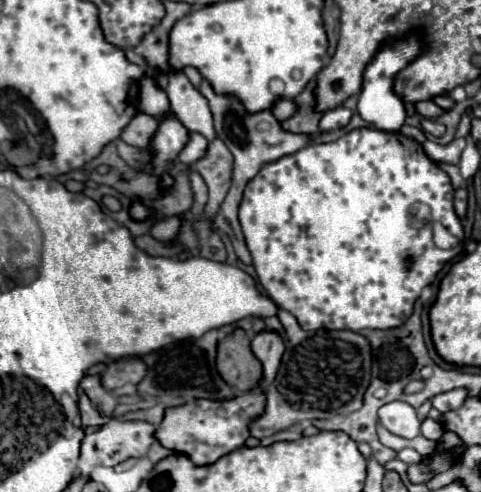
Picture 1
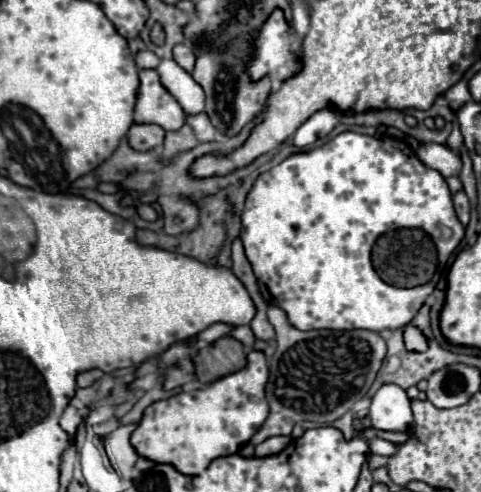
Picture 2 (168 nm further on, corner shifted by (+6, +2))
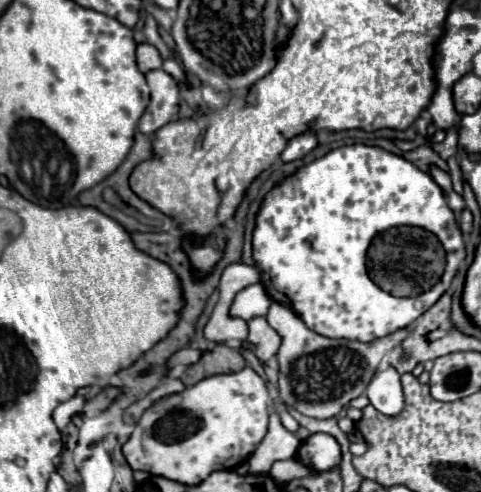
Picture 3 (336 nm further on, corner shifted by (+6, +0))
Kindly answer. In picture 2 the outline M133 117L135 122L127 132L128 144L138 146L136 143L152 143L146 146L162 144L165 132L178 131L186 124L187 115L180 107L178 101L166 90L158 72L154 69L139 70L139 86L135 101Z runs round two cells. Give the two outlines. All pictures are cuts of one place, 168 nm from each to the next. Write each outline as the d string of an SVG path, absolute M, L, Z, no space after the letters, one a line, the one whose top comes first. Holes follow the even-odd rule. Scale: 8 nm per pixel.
M154 69L139 70L133 117L136 123L159 125L165 132L182 129L187 119L184 110L162 85Z
M136 123L131 125L127 132L128 144L138 146L136 143L152 143L146 146L154 146L162 144L165 131L159 125Z

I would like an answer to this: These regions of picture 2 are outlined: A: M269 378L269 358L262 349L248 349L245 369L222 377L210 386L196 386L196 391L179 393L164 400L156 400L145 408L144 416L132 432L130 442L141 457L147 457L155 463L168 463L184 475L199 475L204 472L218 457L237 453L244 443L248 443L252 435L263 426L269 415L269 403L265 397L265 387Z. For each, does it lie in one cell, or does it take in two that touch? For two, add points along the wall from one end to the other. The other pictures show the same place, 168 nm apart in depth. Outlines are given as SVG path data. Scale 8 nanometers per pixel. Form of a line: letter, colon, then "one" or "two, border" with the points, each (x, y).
A: one

